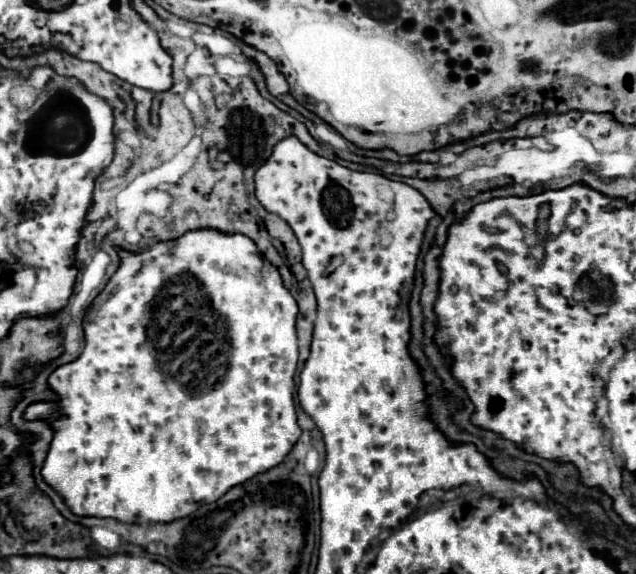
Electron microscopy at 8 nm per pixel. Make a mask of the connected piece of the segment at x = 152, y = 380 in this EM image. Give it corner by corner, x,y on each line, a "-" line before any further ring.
215,228
189,230
177,240
157,242
139,252
115,246
119,256
119,268
109,278
103,292
93,300
83,318
85,346
73,362
57,366
49,378
49,390
57,394
57,400
37,400
31,402
23,418
43,420
53,430
53,440
49,444
41,476
43,480
63,498
75,516
97,516
115,518
119,522
131,522
139,526
155,522
173,522
197,512
201,506
217,502
233,486
263,474
285,460
295,442
301,436
297,424
293,390
295,390
295,368
297,368
297,334
295,320
299,306
291,292
283,286
277,268
261,254
257,244
245,234
227,234

